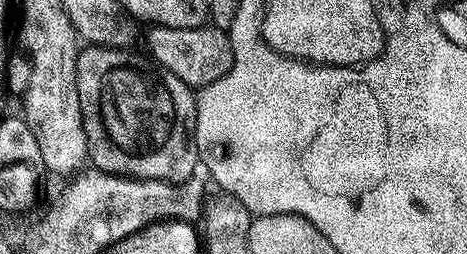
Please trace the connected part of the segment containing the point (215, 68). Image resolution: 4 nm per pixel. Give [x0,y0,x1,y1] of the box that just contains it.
[145,24,232,88]

